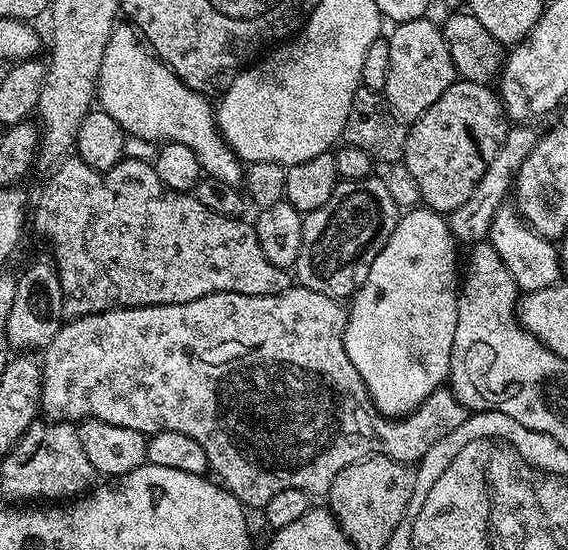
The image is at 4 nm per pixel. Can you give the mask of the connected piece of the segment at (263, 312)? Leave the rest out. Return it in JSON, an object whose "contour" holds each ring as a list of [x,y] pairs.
{"contour":[[[297,284],[291,285],[289,290],[273,294],[272,296],[244,296],[243,294],[209,294],[200,300],[192,300],[184,304],[168,304],[167,306],[123,306],[120,310],[105,310],[99,314],[89,314],[83,318],[69,319],[65,324],[62,324],[55,334],[55,338],[51,340],[41,351],[40,365],[42,368],[42,405],[41,413],[52,422],[73,422],[75,424],[84,422],[88,418],[95,418],[101,422],[107,422],[113,426],[120,428],[132,428],[136,432],[144,435],[155,434],[156,432],[184,432],[184,436],[188,436],[192,440],[196,440],[196,444],[200,444],[200,448],[204,448],[204,452],[210,461],[210,470],[216,475],[217,481],[225,486],[231,494],[237,496],[241,500],[243,506],[247,508],[265,508],[268,500],[272,500],[272,496],[276,496],[276,492],[284,492],[285,490],[302,490],[304,493],[311,496],[329,495],[330,485],[332,480],[336,480],[336,476],[340,476],[340,472],[344,472],[344,468],[348,468],[348,464],[356,464],[360,460],[370,458],[374,454],[383,454],[397,462],[407,464],[417,464],[422,461],[423,456],[428,452],[428,448],[432,448],[432,444],[440,444],[440,440],[444,440],[444,436],[448,436],[448,432],[456,432],[456,428],[460,428],[460,424],[464,424],[468,417],[468,411],[464,404],[460,404],[460,400],[456,400],[456,396],[449,388],[440,388],[436,392],[432,392],[432,396],[428,396],[426,402],[419,404],[411,414],[403,414],[401,418],[387,418],[385,414],[381,414],[375,406],[370,393],[366,390],[364,380],[360,380],[360,374],[356,372],[356,368],[352,368],[352,360],[348,360],[348,352],[344,352],[344,328],[346,327],[347,311],[344,309],[343,303],[336,298],[329,298],[320,292],[312,292],[312,288],[300,286]]]}

